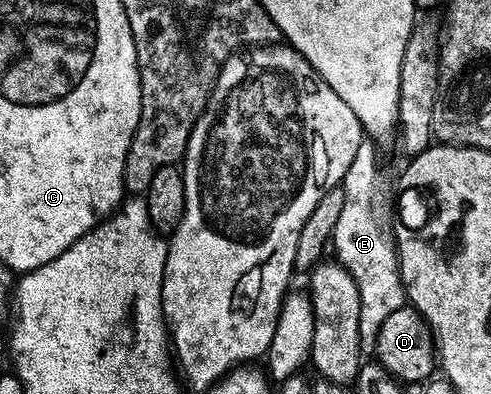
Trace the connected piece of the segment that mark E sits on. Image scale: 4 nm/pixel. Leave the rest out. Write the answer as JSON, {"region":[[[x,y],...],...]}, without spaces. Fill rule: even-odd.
{"region":[[[354,164],[351,168],[347,168],[347,172],[343,176],[343,180],[341,181],[341,187],[343,188],[343,209],[340,212],[339,220],[335,223],[335,232],[333,233],[333,241],[331,243],[332,249],[335,251],[337,249],[337,258],[336,261],[339,263],[342,268],[347,271],[347,273],[351,276],[351,280],[355,280],[355,288],[359,288],[359,336],[361,337],[361,348],[362,351],[365,352],[373,352],[377,349],[377,337],[379,336],[379,328],[383,328],[383,320],[387,320],[387,316],[391,316],[391,312],[395,312],[399,309],[399,307],[406,305],[407,302],[407,291],[405,288],[405,283],[401,281],[401,265],[397,263],[397,247],[395,245],[395,235],[391,229],[390,223],[387,221],[387,214],[386,214],[386,222],[385,222],[385,214],[383,211],[380,210],[379,207],[377,207],[377,193],[381,190],[381,180],[377,176],[377,170],[373,166],[361,166],[362,164]]]}

